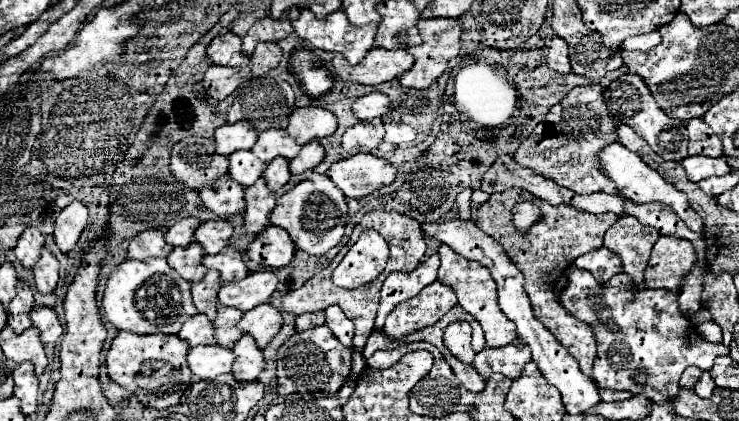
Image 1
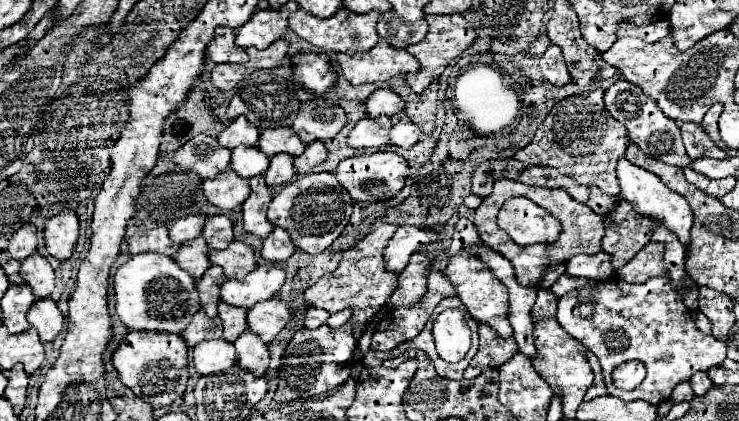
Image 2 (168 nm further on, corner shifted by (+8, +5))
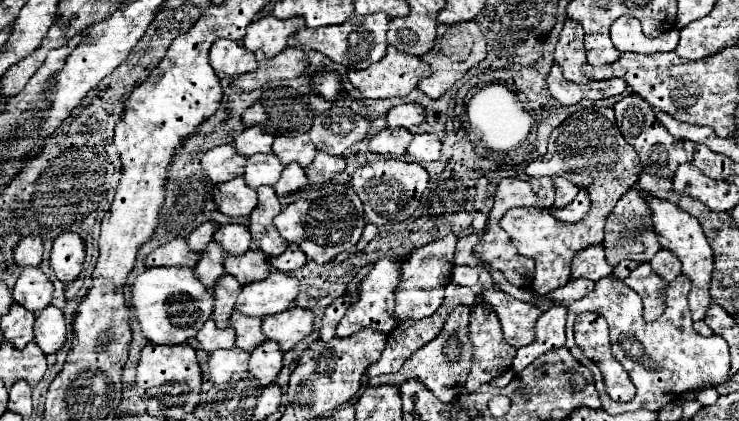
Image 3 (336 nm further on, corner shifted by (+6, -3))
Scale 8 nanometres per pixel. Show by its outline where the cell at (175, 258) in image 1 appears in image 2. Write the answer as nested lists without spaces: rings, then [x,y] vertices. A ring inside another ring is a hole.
[[[198,236],[190,242],[184,242],[182,248],[176,252],[174,260],[190,274],[194,276],[194,280],[200,280],[202,274],[210,268],[210,260],[208,260],[210,248],[204,240],[204,236]]]

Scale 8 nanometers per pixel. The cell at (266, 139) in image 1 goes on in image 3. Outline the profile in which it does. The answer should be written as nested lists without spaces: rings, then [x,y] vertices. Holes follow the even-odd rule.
[[[308,134],[300,136],[280,136],[272,144],[272,152],[280,158],[280,162],[286,166],[290,162],[298,162],[302,168],[306,168],[316,154],[314,144],[310,144]]]

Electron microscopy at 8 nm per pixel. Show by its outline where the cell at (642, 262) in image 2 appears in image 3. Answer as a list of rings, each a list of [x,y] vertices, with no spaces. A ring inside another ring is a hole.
[[[640,264],[630,272],[630,276],[624,278],[624,284],[632,290],[636,290],[642,300],[644,300],[644,318],[646,320],[656,320],[660,312],[664,310],[664,298],[666,298],[666,280],[658,276],[652,266]]]

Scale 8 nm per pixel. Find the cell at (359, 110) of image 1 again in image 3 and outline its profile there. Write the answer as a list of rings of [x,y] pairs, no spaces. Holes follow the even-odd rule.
[[[400,104],[400,106],[394,106],[388,110],[386,114],[386,122],[388,122],[388,128],[410,128],[410,126],[416,126],[416,124],[422,124],[424,122],[424,108],[418,106],[418,104]]]

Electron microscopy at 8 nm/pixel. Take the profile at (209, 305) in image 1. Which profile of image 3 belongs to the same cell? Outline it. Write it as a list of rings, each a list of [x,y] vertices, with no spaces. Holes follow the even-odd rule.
[[[222,276],[222,280],[218,280],[218,284],[214,286],[214,312],[212,312],[212,320],[218,324],[218,328],[226,328],[228,326],[228,318],[234,310],[236,304],[236,296],[238,296],[240,284],[234,280],[234,276]]]

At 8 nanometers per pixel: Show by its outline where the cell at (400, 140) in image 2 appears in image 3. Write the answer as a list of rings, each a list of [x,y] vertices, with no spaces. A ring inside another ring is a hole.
[[[414,134],[408,154],[416,160],[416,162],[430,162],[430,160],[438,160],[440,158],[440,140],[434,134]]]

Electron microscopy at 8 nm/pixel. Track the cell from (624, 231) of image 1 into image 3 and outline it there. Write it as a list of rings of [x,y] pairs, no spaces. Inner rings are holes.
[[[630,188],[630,192],[626,192],[618,200],[612,214],[606,218],[604,246],[606,246],[606,260],[610,266],[614,266],[622,260],[636,260],[636,262],[650,262],[652,260],[652,256],[660,250],[660,244],[658,244],[658,238],[656,238],[652,226],[648,226],[648,220],[652,220],[648,204],[640,196],[638,188]]]

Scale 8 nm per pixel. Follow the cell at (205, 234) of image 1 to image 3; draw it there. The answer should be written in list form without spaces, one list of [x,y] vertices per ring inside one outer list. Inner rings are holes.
[[[226,224],[214,232],[214,242],[218,242],[228,254],[244,254],[250,248],[250,232],[240,224]]]

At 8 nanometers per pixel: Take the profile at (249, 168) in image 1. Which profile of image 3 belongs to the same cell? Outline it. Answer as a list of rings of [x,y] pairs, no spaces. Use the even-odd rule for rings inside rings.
[[[270,152],[270,154],[254,154],[246,158],[244,166],[244,180],[246,186],[258,188],[258,186],[274,186],[280,178],[284,164]]]

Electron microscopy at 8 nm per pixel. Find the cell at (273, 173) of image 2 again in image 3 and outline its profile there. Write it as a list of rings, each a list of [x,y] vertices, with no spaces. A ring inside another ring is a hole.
[[[288,164],[284,166],[282,170],[282,176],[280,180],[274,184],[274,192],[278,196],[284,196],[284,194],[292,194],[292,192],[298,192],[302,188],[308,186],[308,180],[306,180],[306,174],[304,170],[298,166],[298,164]]]

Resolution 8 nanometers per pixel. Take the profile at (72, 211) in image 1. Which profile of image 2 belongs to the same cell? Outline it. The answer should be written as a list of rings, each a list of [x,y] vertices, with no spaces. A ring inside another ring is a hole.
[[[62,210],[50,218],[44,230],[44,244],[50,256],[64,262],[74,254],[78,242],[78,216],[72,210]]]

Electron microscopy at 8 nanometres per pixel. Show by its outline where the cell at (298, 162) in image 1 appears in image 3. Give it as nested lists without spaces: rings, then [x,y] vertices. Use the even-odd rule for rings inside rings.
[[[318,150],[314,158],[316,160],[306,168],[306,176],[308,176],[310,184],[328,182],[346,168],[346,160],[342,156],[330,156],[330,154]]]

